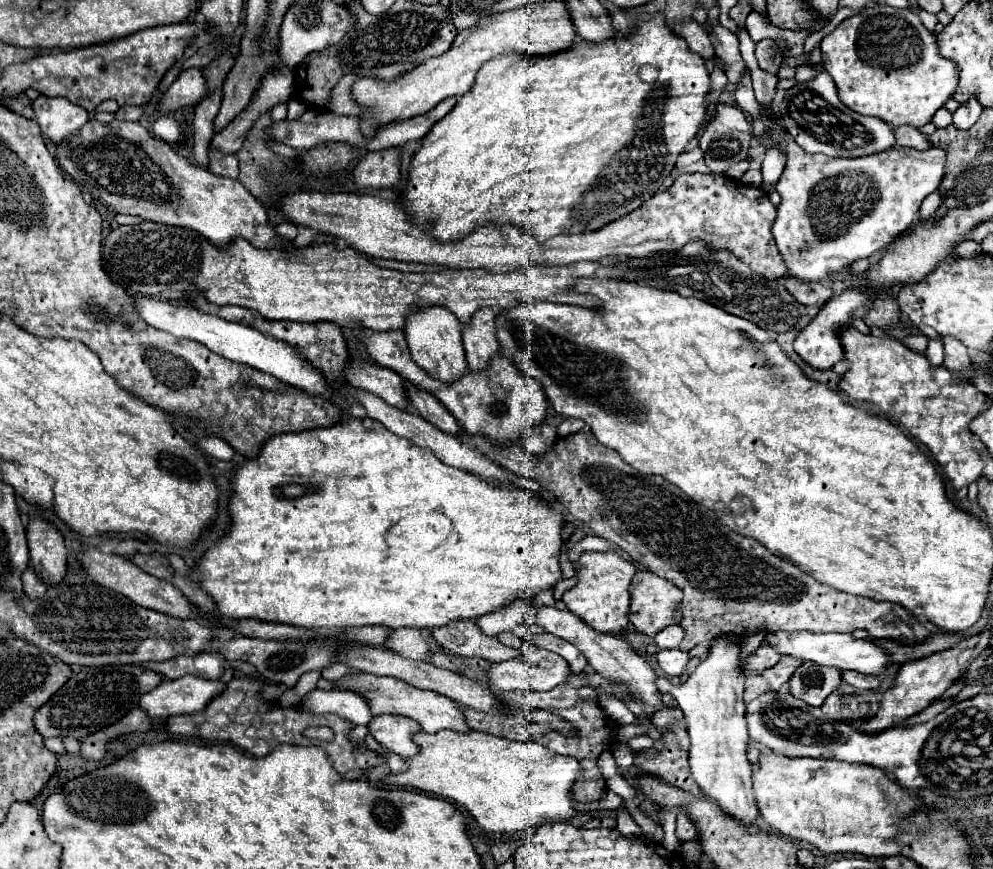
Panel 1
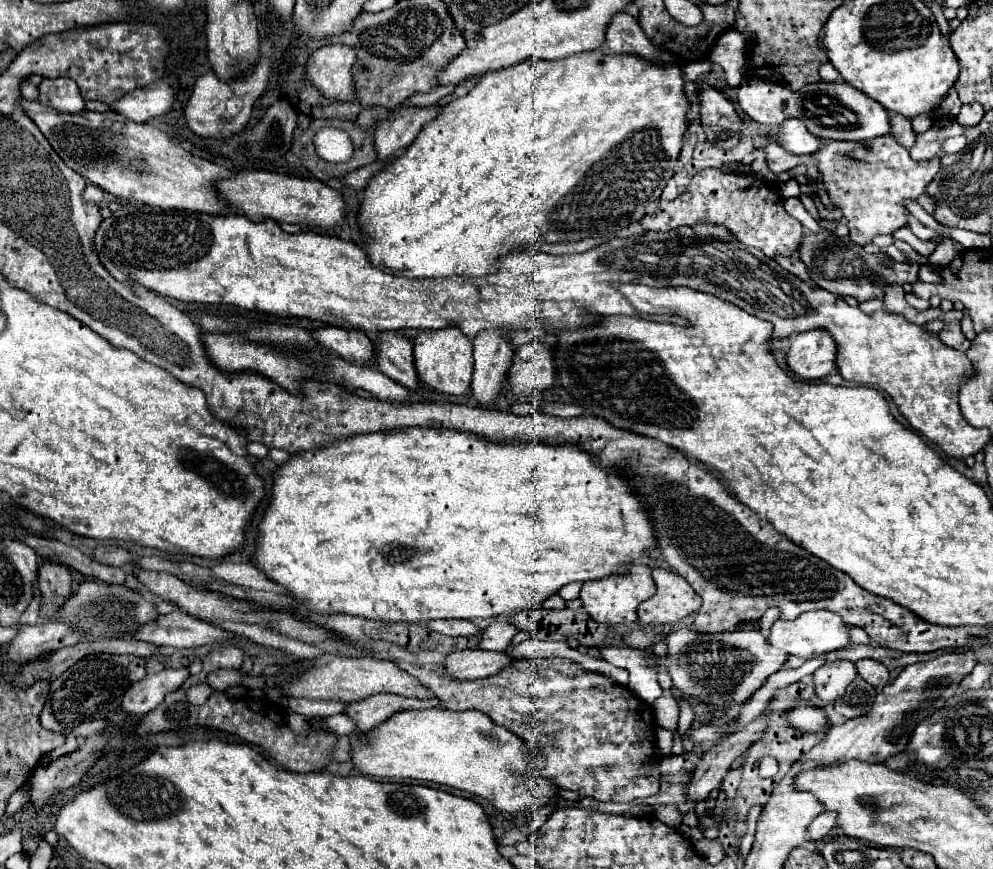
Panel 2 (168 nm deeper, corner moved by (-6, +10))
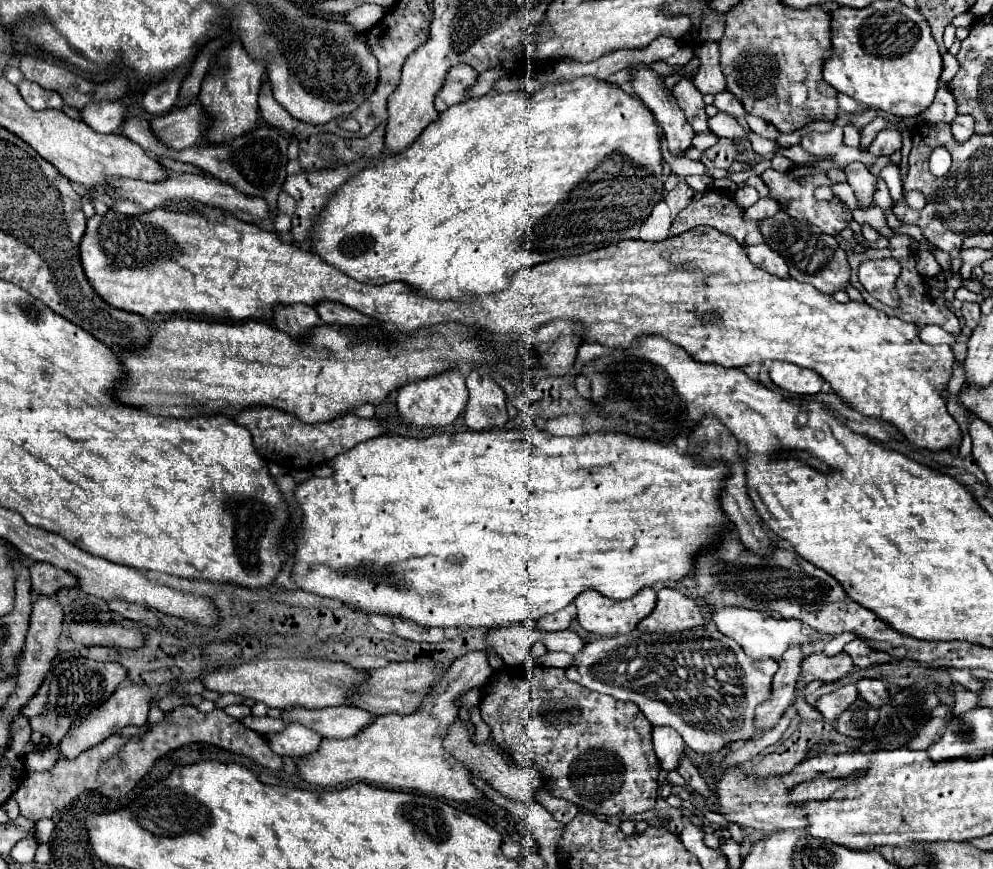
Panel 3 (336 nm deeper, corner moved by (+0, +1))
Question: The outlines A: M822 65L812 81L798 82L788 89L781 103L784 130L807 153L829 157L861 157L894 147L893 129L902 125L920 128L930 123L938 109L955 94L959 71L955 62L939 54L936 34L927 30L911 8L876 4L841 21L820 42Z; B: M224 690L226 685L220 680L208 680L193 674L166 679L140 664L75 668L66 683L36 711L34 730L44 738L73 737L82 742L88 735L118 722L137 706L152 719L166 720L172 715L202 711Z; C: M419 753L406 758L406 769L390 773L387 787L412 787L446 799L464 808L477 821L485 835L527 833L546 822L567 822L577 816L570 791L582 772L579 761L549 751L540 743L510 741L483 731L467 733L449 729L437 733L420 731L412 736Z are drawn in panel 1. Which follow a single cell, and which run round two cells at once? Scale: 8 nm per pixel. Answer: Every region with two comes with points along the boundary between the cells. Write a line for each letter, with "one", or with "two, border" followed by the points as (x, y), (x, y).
A: two, border (820, 68), (830, 76), (838, 98), (845, 105), (856, 112), (878, 116), (893, 128)
B: two, border (162, 678), (153, 689), (139, 697), (139, 705)
C: one

